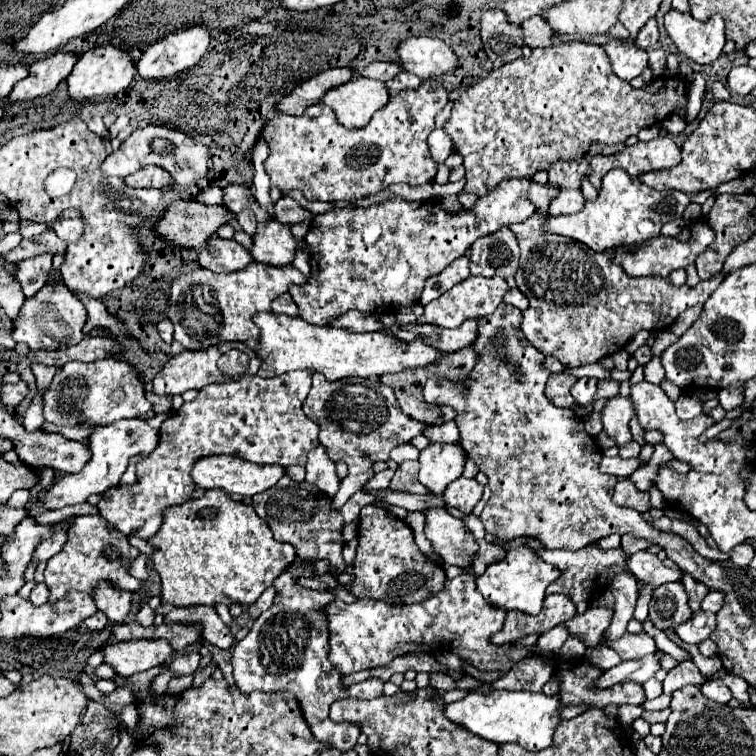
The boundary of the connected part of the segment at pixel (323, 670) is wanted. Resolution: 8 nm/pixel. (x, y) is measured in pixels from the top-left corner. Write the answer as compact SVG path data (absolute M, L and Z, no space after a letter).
M305 560L299 562L297 568L287 568L277 580L275 580L275 590L277 596L273 600L273 606L269 610L265 610L251 626L249 634L237 642L237 646L233 648L233 676L235 676L235 684L243 694L251 694L251 692L289 692L295 696L295 700L299 702L301 714L305 718L305 722L309 724L313 736L319 742L331 744L333 748L337 748L339 752L349 752L355 748L357 738L359 738L359 726L357 724L335 724L329 720L329 706L337 700L337 698L359 698L359 700L371 700L371 698L379 698L383 694L383 680L377 676L369 676L367 680L353 684L349 688L343 686L343 676L333 668L333 664L329 662L329 620L327 620L327 612L325 606L331 604L335 600L331 590L309 590L303 588L299 584L301 576L315 576L313 570L313 560Z

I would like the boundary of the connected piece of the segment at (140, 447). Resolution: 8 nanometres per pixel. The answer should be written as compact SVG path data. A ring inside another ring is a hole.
M141 418L121 420L121 422L113 422L109 426L97 428L87 440L89 450L91 450L91 460L85 464L85 468L79 474L63 474L61 478L57 478L47 488L43 506L47 510L57 510L57 508L63 508L63 506L87 502L87 498L91 494L101 494L107 488L117 486L121 476L125 474L125 470L129 466L129 460L133 456L139 456L139 454L145 454L145 456L151 454L153 448L157 446L157 442L159 442L159 430L151 428L147 424L147 420L141 420Z

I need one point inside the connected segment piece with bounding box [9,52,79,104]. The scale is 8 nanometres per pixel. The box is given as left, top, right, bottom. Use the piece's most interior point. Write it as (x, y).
(44, 76)

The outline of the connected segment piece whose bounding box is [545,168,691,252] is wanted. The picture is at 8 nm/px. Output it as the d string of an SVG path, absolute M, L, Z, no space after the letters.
M615 168L603 178L603 188L595 202L587 202L581 214L573 216L547 216L545 230L561 234L587 244L589 248L603 252L607 248L619 248L627 244L639 244L645 238L653 238L661 232L663 224L673 218L681 218L689 206L691 196L679 190L653 190L645 186L637 176L629 176L623 168Z

